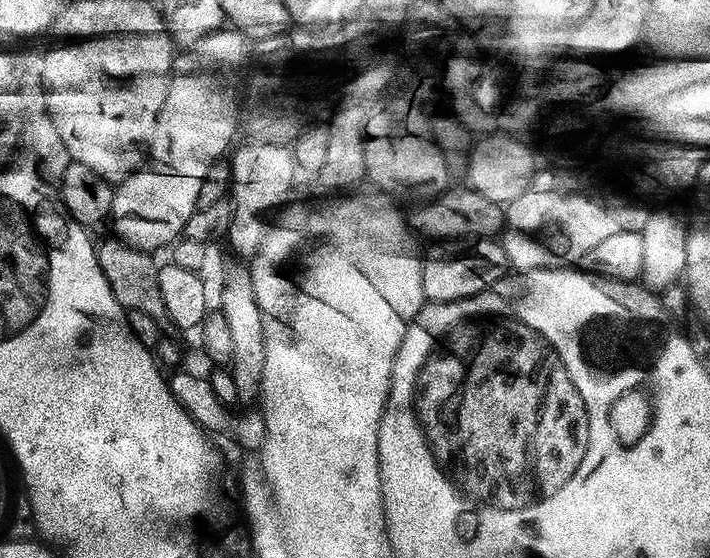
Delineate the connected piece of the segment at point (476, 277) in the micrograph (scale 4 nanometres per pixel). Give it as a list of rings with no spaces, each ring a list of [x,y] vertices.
[[[480,238],[475,241],[473,250],[468,242],[436,242],[432,249],[423,253],[422,290],[429,301],[441,304],[451,300],[461,300],[483,292],[485,288],[503,280],[506,276],[506,261],[492,238]]]

